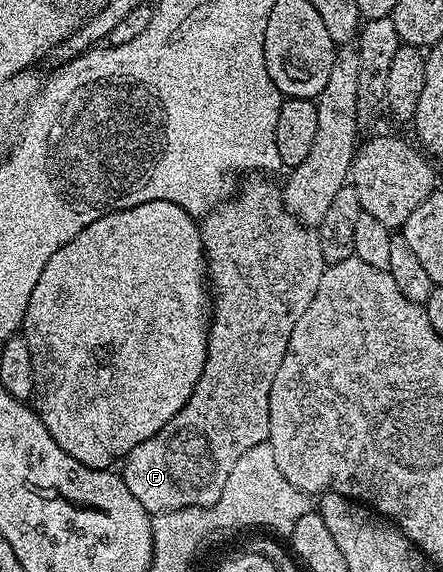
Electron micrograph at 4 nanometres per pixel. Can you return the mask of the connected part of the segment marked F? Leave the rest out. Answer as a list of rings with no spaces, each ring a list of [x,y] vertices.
[[[258,181],[255,185],[250,185],[242,194],[231,196],[229,200],[211,209],[209,213],[201,218],[200,228],[202,231],[202,252],[206,259],[206,275],[209,288],[212,290],[212,316],[208,321],[208,332],[206,334],[206,362],[204,371],[192,391],[192,395],[184,407],[156,435],[144,439],[132,451],[126,454],[121,462],[120,476],[122,481],[140,499],[140,503],[146,508],[147,513],[167,513],[168,511],[180,511],[184,507],[208,507],[220,499],[220,491],[224,491],[224,483],[228,483],[228,475],[232,471],[232,466],[236,464],[236,459],[244,455],[244,451],[249,451],[251,447],[263,444],[270,435],[270,392],[272,391],[272,379],[276,379],[276,371],[280,371],[280,363],[284,359],[284,351],[288,347],[288,339],[300,323],[300,315],[308,311],[308,303],[316,295],[316,287],[320,287],[320,279],[324,275],[327,264],[320,247],[320,239],[313,228],[307,227],[301,221],[286,210],[282,204],[282,194],[279,186],[269,185],[266,181]]]

